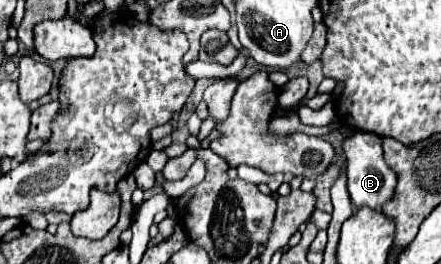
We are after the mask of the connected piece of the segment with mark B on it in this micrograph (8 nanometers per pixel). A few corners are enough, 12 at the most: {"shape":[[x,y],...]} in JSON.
{"shape":[[382,138],[344,140],[348,192],[356,206],[380,208],[394,194]]}

